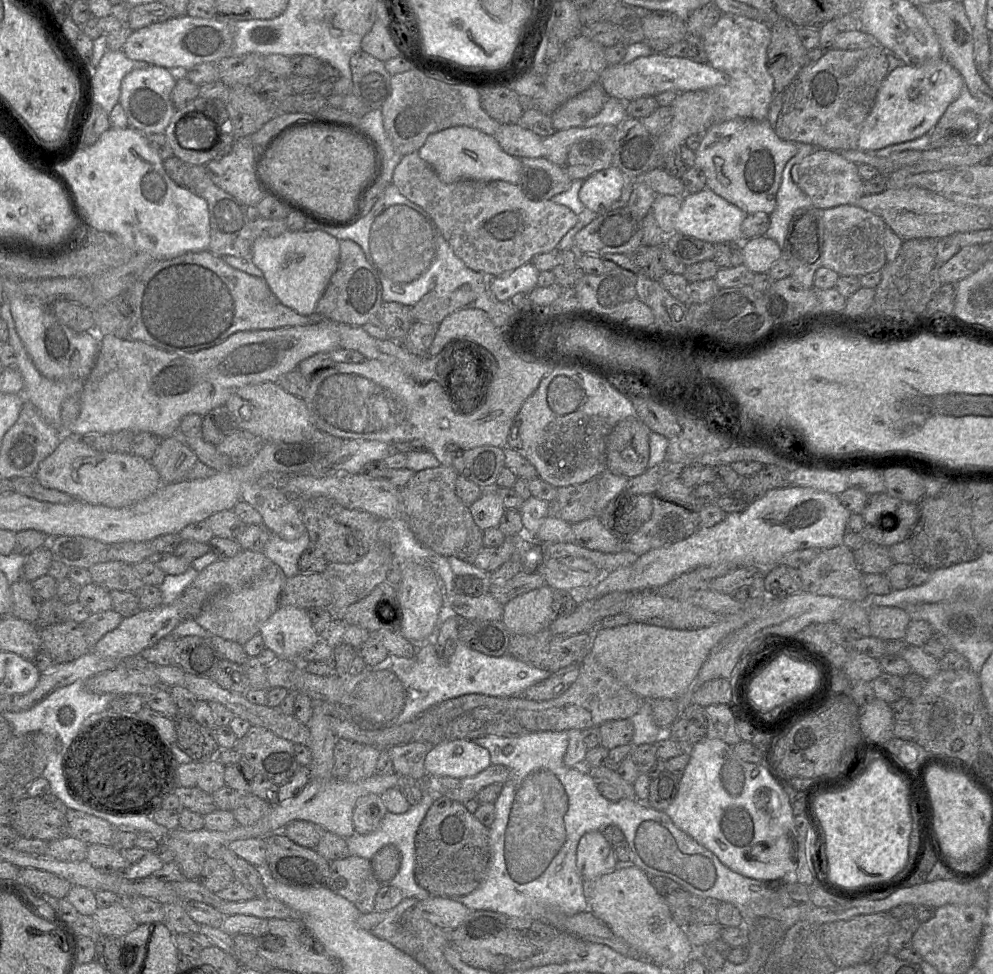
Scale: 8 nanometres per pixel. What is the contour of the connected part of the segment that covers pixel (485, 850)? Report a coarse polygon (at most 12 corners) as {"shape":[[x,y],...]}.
{"shape":[[436,797],[415,837],[416,882],[435,897],[483,883],[489,829]]}

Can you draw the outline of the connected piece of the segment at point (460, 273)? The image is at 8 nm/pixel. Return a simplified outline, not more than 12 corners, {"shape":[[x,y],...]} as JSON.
{"shape":[[386,187],[344,227],[315,226],[362,248],[385,303],[489,278],[455,255],[433,218]]}

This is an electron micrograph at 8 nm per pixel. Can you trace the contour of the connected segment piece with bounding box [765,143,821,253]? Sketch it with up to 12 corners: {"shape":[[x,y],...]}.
{"shape":[[798,143],[786,163],[765,236],[783,253],[794,213],[812,207],[791,172],[819,147]]}

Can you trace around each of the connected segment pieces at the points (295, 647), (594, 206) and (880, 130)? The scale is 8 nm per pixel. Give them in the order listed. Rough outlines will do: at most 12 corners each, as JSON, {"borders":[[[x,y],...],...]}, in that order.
{"borders":[[[279,606],[259,633],[297,662],[320,640],[307,611]],[[611,165],[584,180],[579,200],[606,213],[627,177]],[[943,57],[895,68],[857,150],[929,134],[963,77]]]}

